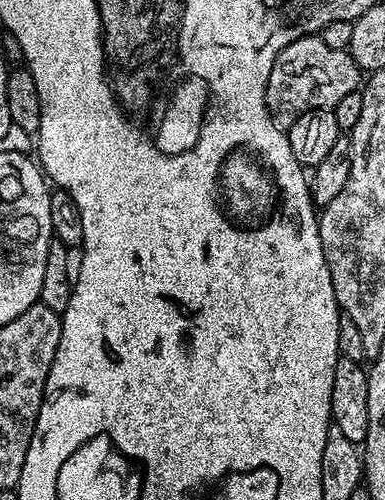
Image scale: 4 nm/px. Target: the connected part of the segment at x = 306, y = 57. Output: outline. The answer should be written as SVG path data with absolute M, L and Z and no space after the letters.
M319 35L295 39L275 59L267 79L265 102L271 119L280 129L289 130L291 123L312 109L332 109L343 95L358 92L363 81L363 70L348 49L332 49Z

